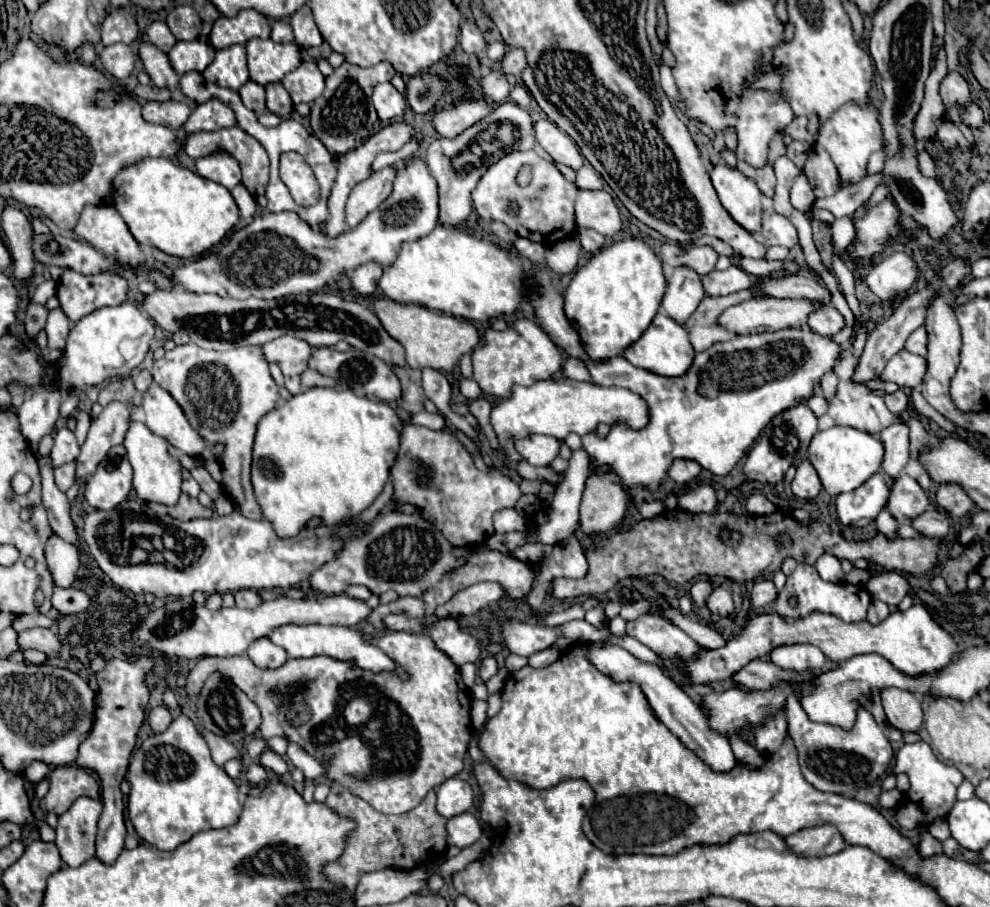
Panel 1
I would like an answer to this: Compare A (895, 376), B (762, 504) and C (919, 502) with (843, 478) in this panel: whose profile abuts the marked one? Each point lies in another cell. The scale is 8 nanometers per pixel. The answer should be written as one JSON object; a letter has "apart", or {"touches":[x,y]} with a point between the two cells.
{"A":"apart","B":"apart","C":"apart"}

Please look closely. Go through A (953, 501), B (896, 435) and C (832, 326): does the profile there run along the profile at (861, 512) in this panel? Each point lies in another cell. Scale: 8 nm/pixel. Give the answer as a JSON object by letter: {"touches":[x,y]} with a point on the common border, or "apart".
{"A":"apart","B":{"touches":[887,475]},"C":"apart"}

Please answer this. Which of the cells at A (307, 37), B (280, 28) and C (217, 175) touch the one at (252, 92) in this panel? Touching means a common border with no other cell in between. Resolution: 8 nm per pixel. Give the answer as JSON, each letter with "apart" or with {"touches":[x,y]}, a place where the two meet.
{"A":"apart","B":"apart","C":"apart"}

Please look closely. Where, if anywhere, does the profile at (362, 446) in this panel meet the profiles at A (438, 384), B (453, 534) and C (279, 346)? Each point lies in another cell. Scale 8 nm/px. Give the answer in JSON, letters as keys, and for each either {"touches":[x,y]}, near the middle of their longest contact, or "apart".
{"A":"apart","B":{"touches":[398,448]},"C":{"touches":[296,393]}}

